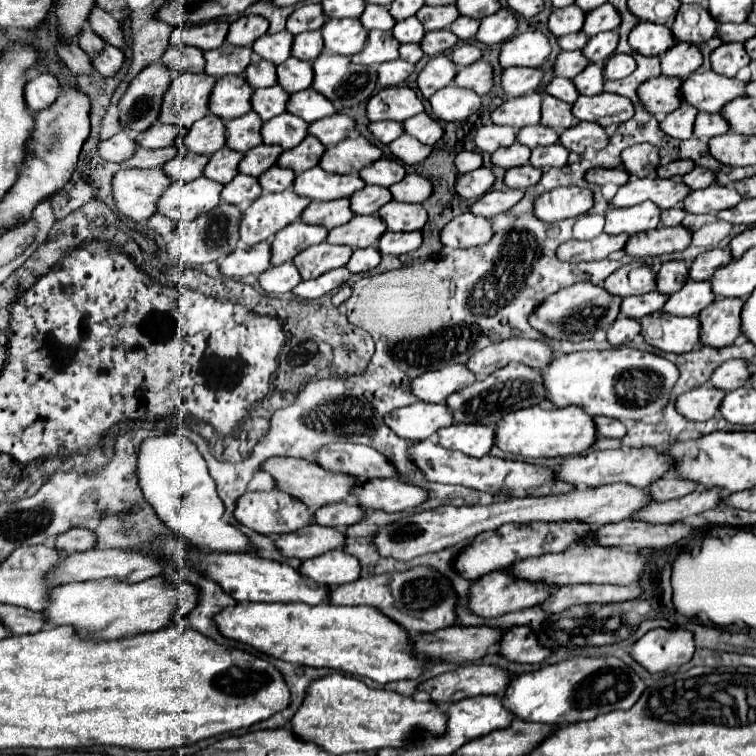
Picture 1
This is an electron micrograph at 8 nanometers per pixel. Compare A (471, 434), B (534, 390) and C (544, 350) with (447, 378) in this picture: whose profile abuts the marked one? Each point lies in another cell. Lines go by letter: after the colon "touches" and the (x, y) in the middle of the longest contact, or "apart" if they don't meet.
A: apart
B: touches (457, 390)
C: touches (470, 371)

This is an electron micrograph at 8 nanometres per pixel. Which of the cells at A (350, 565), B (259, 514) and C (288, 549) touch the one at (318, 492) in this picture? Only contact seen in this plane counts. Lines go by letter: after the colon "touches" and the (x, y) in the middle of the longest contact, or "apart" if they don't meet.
A: apart
B: touches (293, 498)
C: apart

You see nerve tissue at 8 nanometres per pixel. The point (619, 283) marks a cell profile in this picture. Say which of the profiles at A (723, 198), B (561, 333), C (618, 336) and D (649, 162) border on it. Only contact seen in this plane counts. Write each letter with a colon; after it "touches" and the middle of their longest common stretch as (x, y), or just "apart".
A: apart
B: touches (610, 293)
C: apart
D: apart

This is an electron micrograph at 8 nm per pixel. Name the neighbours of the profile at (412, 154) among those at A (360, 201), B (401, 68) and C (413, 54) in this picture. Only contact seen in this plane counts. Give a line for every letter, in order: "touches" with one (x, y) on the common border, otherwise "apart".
A: apart
B: apart
C: apart

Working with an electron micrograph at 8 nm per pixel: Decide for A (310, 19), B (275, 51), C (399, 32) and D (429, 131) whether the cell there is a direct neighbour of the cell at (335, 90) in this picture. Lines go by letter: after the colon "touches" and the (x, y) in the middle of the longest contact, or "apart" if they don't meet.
A: apart
B: apart
C: apart
D: apart

